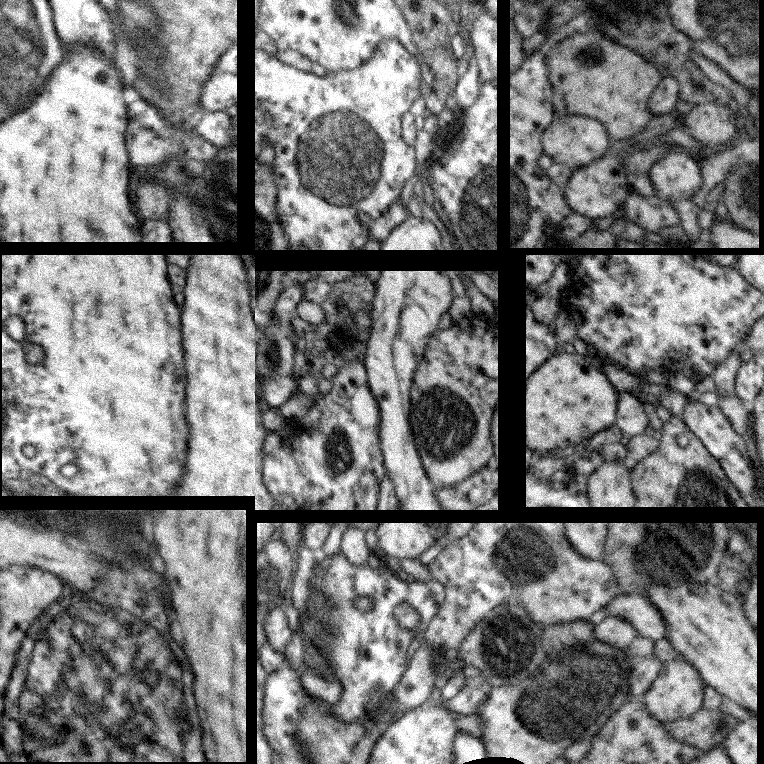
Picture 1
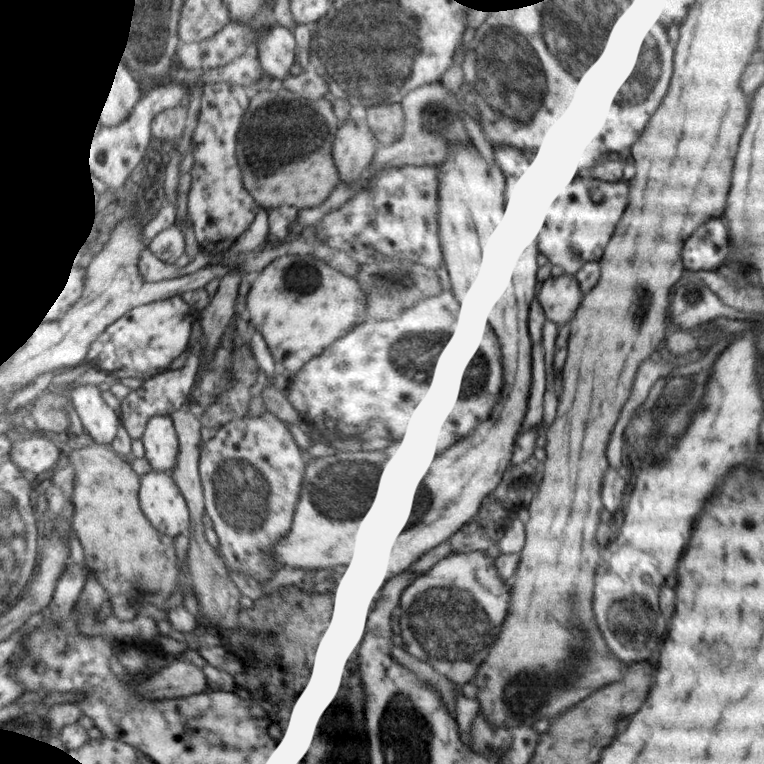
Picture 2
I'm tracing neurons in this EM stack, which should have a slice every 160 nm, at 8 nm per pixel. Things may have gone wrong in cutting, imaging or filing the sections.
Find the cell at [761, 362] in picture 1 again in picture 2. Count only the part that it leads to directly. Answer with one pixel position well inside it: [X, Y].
[169, 244]

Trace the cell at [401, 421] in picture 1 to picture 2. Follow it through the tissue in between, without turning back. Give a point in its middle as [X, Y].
[358, 498]

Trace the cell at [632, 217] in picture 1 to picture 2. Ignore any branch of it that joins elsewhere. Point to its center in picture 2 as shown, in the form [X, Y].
[167, 393]

